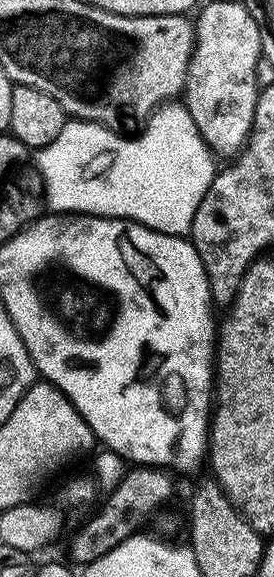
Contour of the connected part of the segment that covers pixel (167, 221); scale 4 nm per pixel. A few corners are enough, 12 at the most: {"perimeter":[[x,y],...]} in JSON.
{"perimeter":[[180,102],[138,139],[66,122],[57,213],[188,236],[215,155]]}

